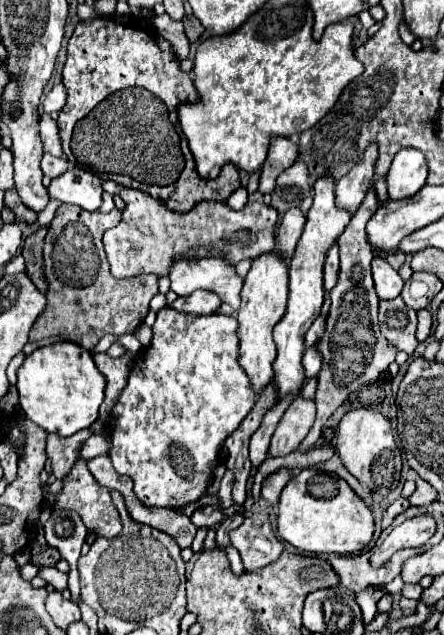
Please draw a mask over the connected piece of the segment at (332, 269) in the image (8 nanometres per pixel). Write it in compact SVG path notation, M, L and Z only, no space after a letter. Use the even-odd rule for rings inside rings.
M333 245L325 261L325 291L331 291L335 287L337 273L339 273L339 247Z

